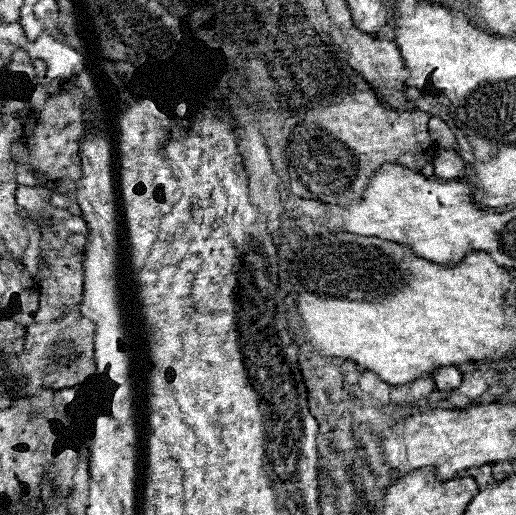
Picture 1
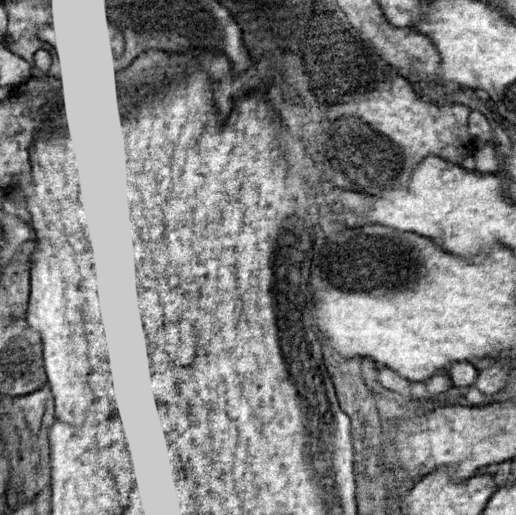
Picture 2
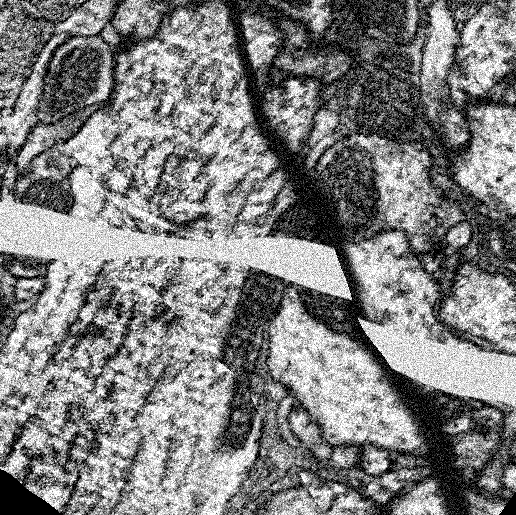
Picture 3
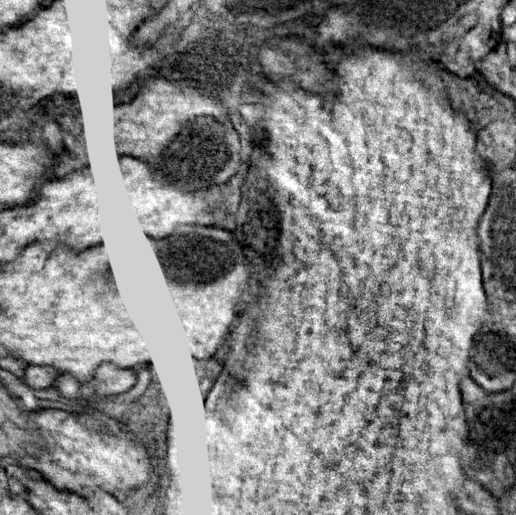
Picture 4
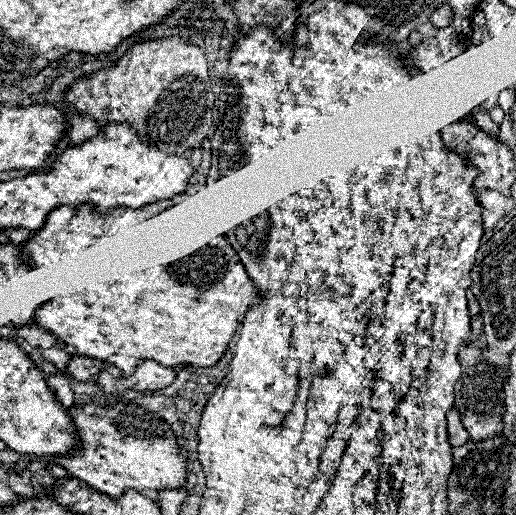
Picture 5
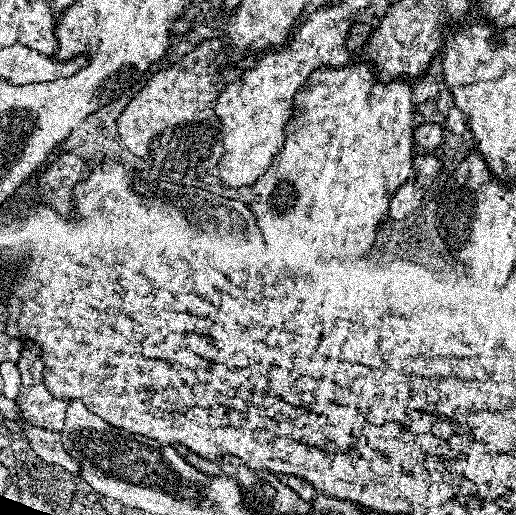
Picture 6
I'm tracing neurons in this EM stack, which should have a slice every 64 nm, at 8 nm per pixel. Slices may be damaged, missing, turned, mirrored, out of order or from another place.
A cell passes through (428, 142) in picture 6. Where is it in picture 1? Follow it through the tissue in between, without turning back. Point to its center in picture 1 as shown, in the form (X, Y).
(449, 380)

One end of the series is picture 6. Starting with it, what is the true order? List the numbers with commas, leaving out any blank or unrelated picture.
6, 5, 4, 3, 2, 1

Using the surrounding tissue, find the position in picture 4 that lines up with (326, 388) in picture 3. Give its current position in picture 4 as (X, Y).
(110, 344)

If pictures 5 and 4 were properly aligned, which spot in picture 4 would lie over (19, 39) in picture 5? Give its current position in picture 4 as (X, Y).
(1, 79)

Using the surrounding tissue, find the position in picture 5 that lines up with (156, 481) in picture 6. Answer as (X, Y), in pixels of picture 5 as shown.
(509, 291)

